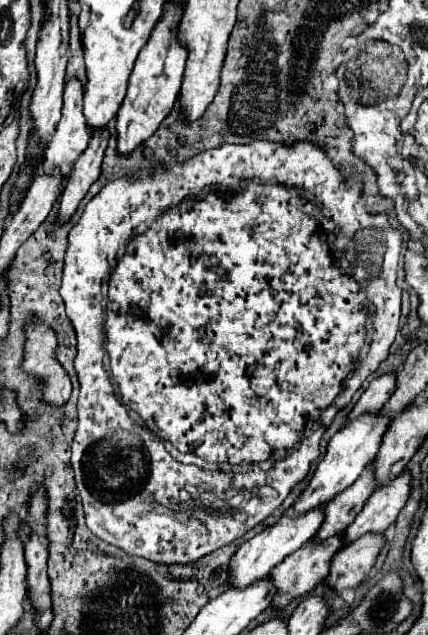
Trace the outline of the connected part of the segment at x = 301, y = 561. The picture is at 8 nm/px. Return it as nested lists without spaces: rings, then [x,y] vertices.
[[[340,534],[340,536],[332,536],[332,538],[328,538],[328,540],[320,542],[320,544],[308,542],[306,546],[298,548],[294,554],[290,554],[282,564],[278,564],[278,566],[270,572],[270,580],[274,582],[274,588],[276,588],[276,592],[274,592],[274,596],[272,596],[270,608],[278,612],[278,610],[282,610],[284,606],[288,606],[294,598],[310,594],[310,592],[326,578],[326,574],[328,574],[328,570],[330,570],[330,560],[332,560],[332,556],[342,548],[340,544],[342,544],[342,534]]]

